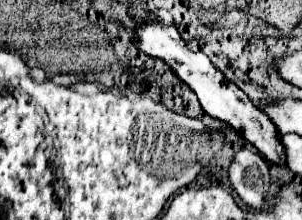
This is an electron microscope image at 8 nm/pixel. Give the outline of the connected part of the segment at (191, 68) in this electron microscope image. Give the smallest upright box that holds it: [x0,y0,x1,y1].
[134,19,286,165]

